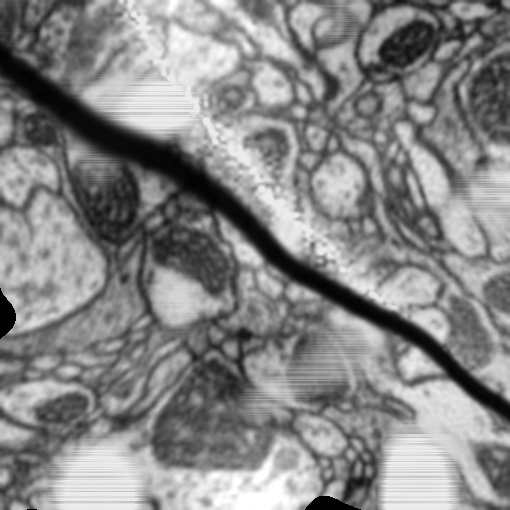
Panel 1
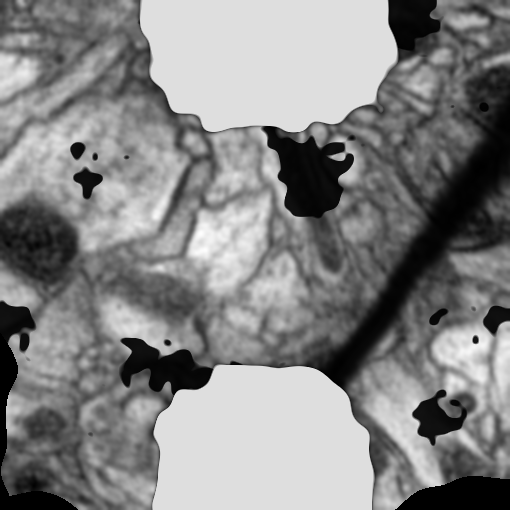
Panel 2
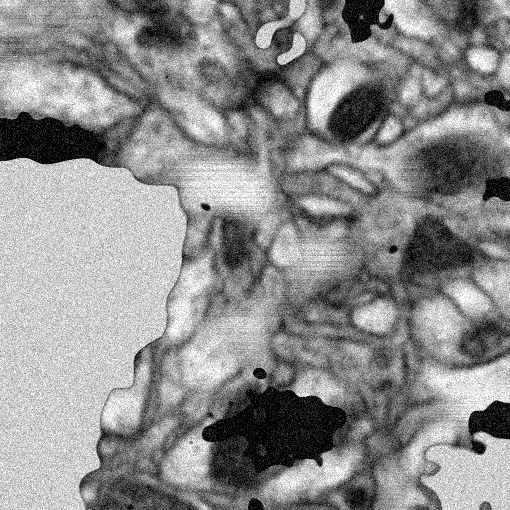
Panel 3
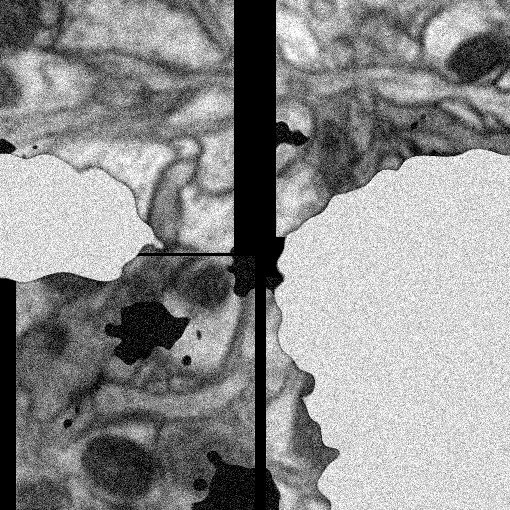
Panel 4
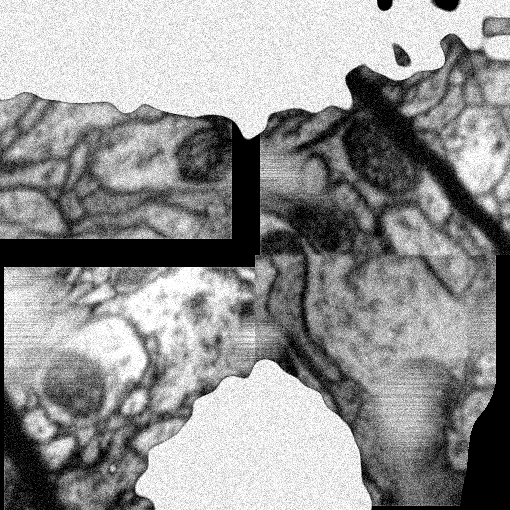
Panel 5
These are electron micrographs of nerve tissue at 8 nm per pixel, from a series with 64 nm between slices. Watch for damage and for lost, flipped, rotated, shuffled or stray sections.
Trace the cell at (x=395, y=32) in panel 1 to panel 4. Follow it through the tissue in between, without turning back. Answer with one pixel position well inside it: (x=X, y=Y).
(x=465, y=45)

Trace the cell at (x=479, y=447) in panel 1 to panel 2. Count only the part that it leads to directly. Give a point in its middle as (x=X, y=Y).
(x=396, y=401)

